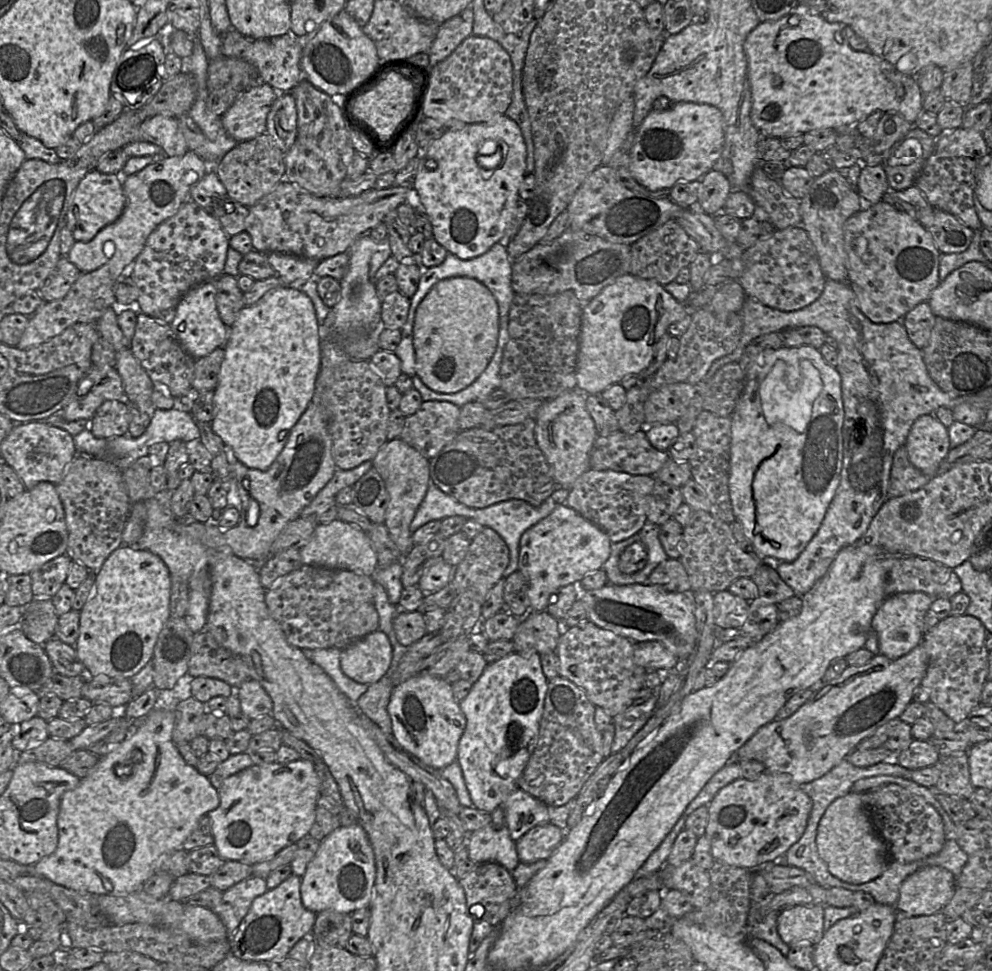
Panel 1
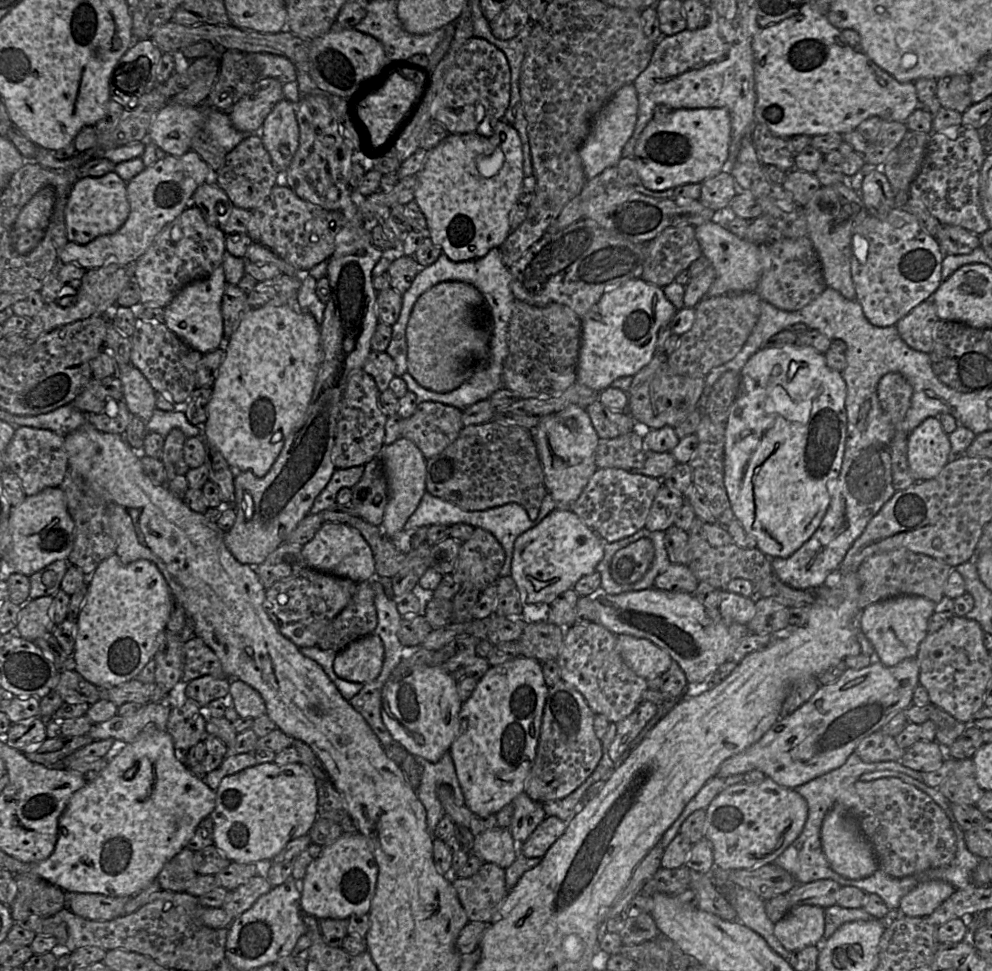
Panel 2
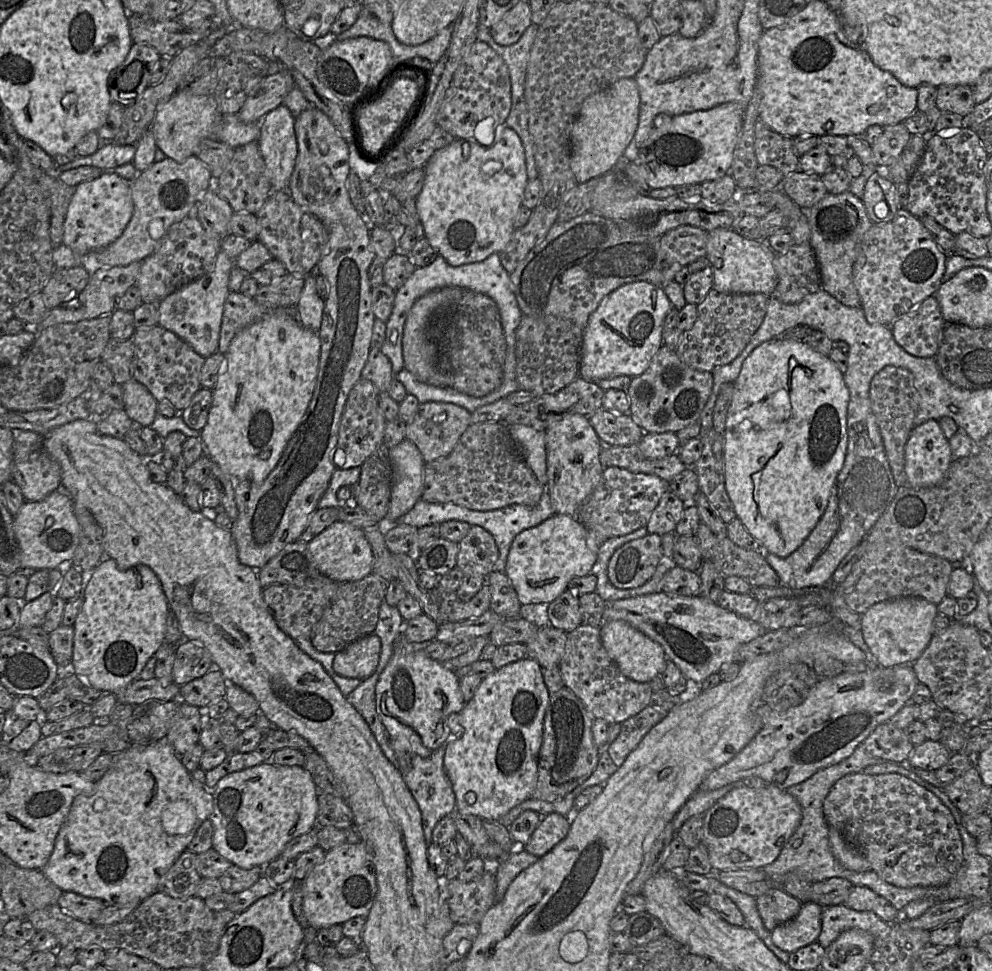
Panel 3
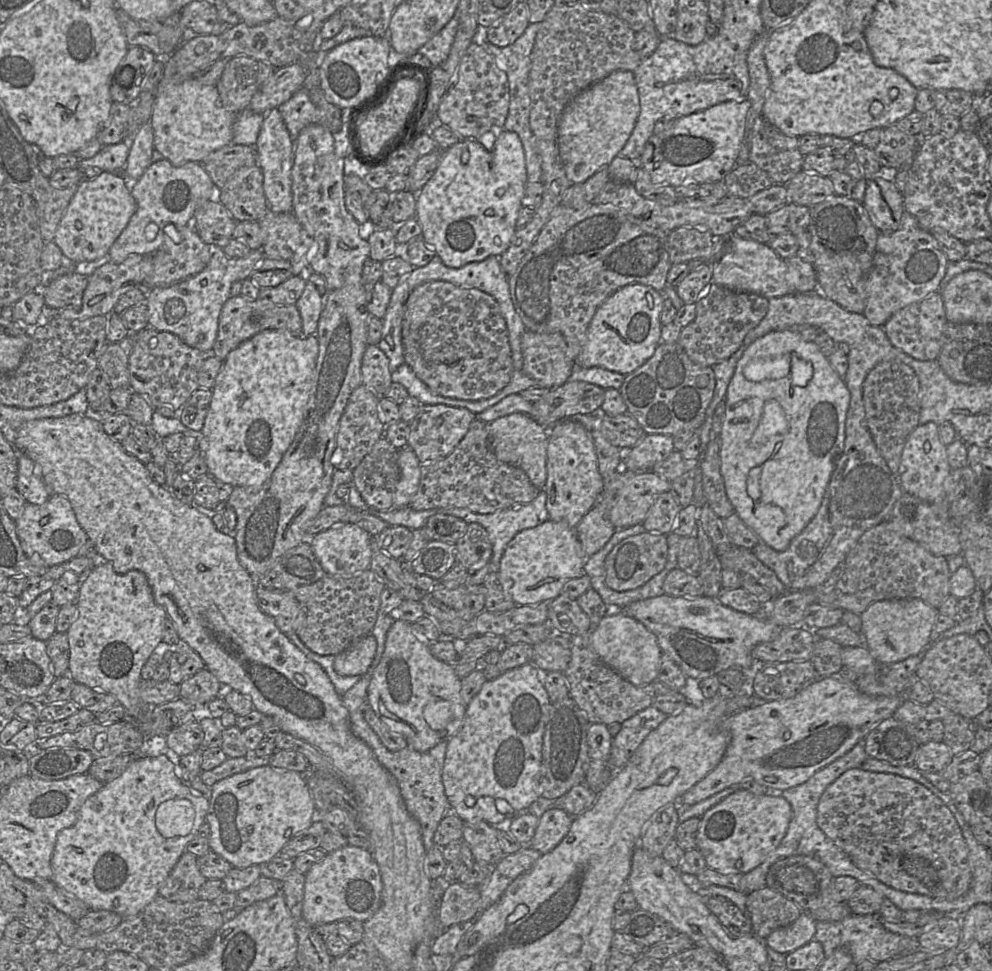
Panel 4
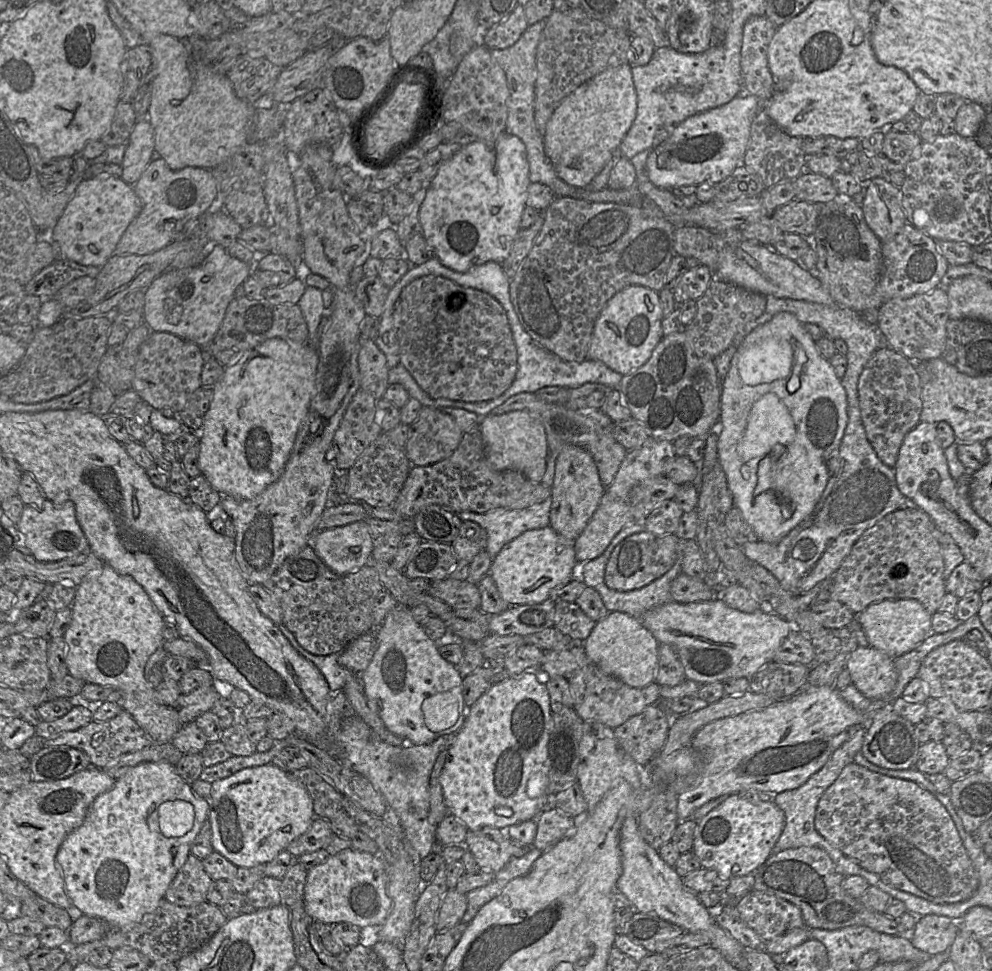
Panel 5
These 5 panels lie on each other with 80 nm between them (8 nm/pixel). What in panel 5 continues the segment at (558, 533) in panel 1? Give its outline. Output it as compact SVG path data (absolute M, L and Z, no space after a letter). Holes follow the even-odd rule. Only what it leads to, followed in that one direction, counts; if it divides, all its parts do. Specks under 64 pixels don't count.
M550 525L527 530L503 546L492 560L489 575L493 578L502 599L509 606L541 603L549 598L550 591L571 580L575 565L580 566L575 556L573 541L566 540Z

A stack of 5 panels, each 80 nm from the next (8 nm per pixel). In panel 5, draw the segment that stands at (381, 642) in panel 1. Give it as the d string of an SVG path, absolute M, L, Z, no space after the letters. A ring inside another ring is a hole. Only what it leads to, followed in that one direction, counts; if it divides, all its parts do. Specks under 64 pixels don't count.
M372 632L364 633L339 653L338 662L349 671L361 674L369 666L376 648L376 637Z

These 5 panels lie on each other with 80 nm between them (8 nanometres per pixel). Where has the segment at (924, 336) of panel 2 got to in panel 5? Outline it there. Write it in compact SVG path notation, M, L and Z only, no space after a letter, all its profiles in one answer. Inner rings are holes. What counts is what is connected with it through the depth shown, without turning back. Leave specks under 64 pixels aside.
M941 286L930 292L910 298L894 298L878 310L877 326L883 335L885 346L912 361L928 361L941 358L945 349L946 324L949 318L949 300L946 288Z

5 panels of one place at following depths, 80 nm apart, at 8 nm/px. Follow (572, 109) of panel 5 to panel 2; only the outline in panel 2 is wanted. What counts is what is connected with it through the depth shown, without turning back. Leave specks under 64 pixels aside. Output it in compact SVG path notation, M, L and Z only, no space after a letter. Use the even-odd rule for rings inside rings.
M633 83L622 86L595 115L590 131L579 148L584 174L592 179L605 168L615 166L621 158L624 145L635 129L638 113L638 96Z

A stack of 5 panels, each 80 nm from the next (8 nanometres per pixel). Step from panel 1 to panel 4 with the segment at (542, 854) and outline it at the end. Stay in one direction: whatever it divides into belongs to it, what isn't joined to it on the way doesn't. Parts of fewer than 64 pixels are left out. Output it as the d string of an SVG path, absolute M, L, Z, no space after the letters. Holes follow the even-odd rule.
M551 808L539 818L530 847L545 854L553 850L568 834L574 817L563 809Z

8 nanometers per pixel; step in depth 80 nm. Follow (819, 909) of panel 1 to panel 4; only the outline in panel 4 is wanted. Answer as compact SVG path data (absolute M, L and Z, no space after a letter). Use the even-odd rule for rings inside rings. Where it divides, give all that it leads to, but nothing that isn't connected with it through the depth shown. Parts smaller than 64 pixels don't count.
M802 912L793 923L771 933L765 944L774 951L787 955L814 939L816 924L817 921L810 914Z

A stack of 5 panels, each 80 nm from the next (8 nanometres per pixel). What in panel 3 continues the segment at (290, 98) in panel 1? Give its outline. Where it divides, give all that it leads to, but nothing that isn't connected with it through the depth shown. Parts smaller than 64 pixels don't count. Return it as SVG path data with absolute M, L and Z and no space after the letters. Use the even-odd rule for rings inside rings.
M282 104L266 114L259 127L258 145L269 171L271 191L286 190L298 154L295 118Z

